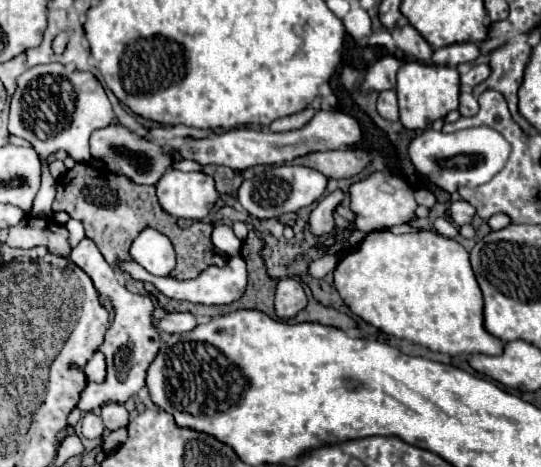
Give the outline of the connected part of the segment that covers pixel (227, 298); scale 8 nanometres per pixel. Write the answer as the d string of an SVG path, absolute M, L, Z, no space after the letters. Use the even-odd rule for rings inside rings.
M237 255L237 257L231 257L223 267L207 267L195 279L177 281L177 279L169 279L169 277L167 279L153 277L151 283L163 295L167 295L171 299L181 299L181 301L191 301L191 303L203 303L203 305L221 305L221 303L233 303L233 301L237 301L245 293L245 289L247 289L247 269L245 269L245 261Z

